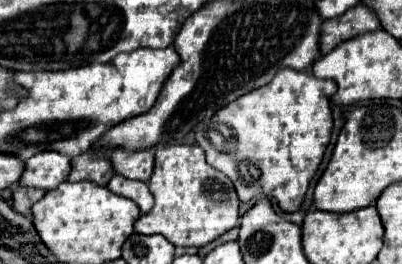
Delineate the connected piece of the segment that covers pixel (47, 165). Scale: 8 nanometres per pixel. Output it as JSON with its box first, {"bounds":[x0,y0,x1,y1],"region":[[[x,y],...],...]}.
{"bounds":[21,152,71,190],"region":[[[41,152],[35,154],[25,162],[25,170],[21,174],[21,186],[29,188],[41,188],[41,190],[53,190],[69,176],[69,164],[71,160],[65,154],[55,152]]]}

